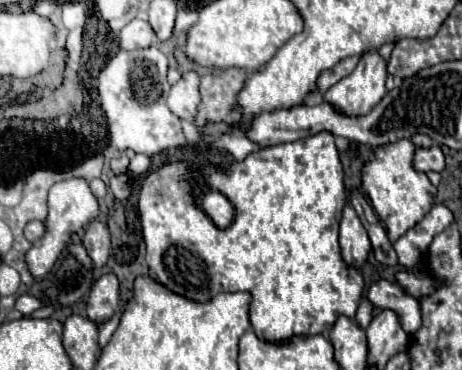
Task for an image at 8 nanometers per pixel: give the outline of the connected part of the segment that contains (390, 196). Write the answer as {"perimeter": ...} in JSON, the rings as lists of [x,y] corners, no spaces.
{"perimeter":[[[398,140],[394,144],[380,146],[376,150],[374,160],[370,160],[364,166],[362,174],[362,186],[370,198],[370,204],[374,206],[374,212],[386,226],[388,238],[394,242],[398,236],[402,236],[408,228],[418,224],[426,212],[430,212],[436,196],[436,188],[430,184],[426,174],[416,172],[412,168],[412,158],[414,158],[414,144],[410,140]]]}

